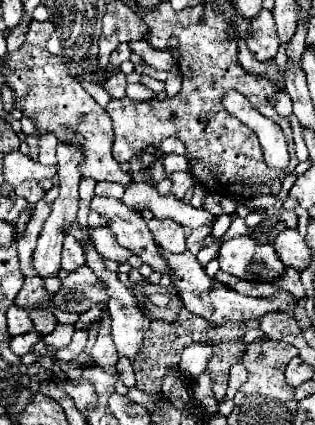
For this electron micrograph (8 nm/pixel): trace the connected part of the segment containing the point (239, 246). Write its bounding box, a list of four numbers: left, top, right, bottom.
[217,236,285,282]

